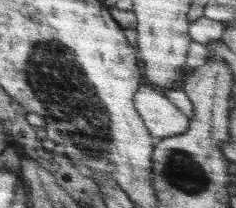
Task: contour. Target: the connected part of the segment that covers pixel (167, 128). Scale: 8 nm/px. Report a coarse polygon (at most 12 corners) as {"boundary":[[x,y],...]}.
{"boundary":[[146,82],[133,103],[151,136],[188,130],[190,117]]}

